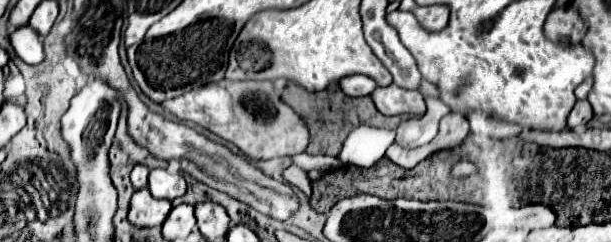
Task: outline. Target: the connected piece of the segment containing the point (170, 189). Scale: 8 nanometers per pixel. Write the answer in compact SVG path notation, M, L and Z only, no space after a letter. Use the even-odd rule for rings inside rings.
M153 169L149 173L149 185L147 189L151 191L151 195L155 199L177 199L177 197L183 197L185 195L185 189L187 189L187 183L183 179L181 173L167 173L165 169Z

